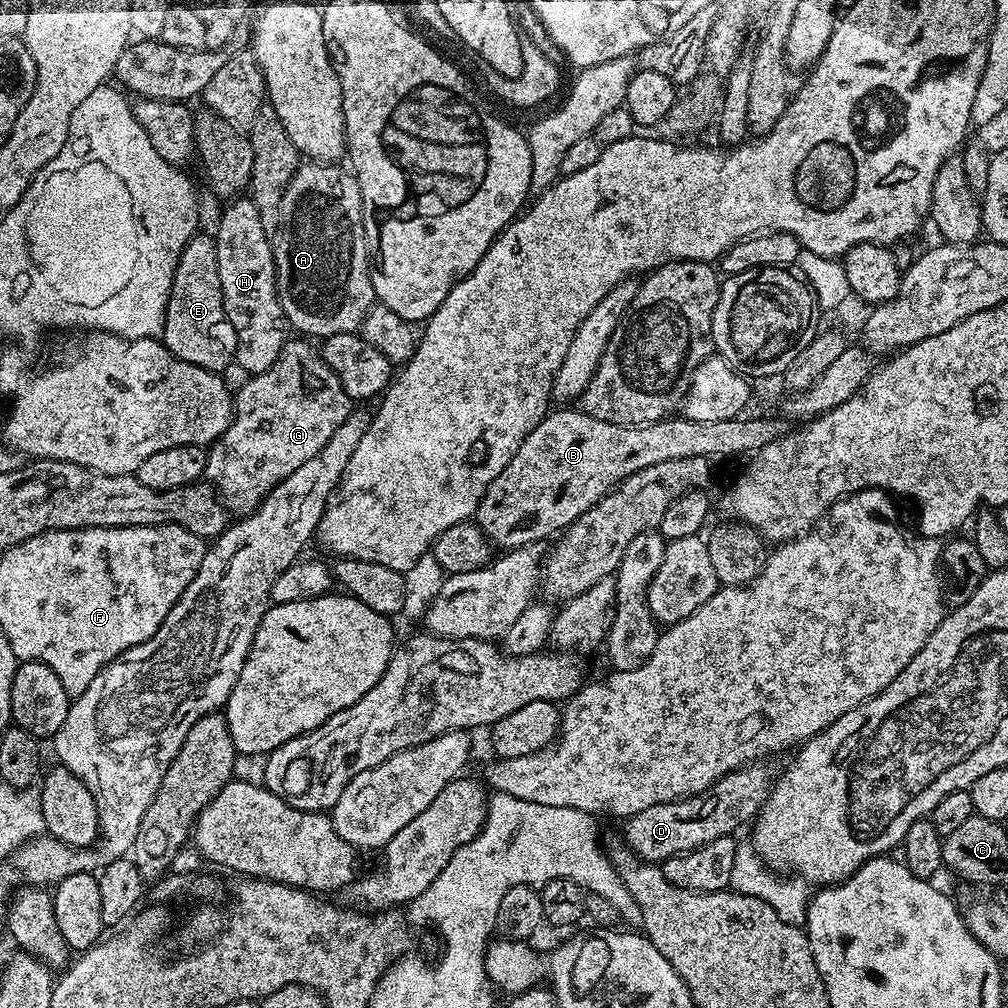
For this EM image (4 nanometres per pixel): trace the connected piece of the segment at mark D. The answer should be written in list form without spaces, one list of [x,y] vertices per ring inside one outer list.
[[[768,762],[745,764],[737,772],[726,774],[705,792],[658,806],[646,806],[638,814],[627,817],[623,839],[636,855],[649,862],[663,862],[683,852],[692,852],[719,836],[739,833],[744,823],[755,821],[766,798],[772,793],[774,771]]]

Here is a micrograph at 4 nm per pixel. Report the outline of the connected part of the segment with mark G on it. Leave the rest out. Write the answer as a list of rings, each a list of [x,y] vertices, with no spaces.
[[[289,338],[270,370],[257,372],[245,380],[248,381],[241,386],[240,392],[238,388],[234,396],[232,424],[207,449],[208,461],[204,471],[207,483],[215,488],[224,507],[236,518],[256,511],[274,486],[294,474],[302,462],[310,462],[310,458],[314,458],[314,454],[330,442],[334,430],[346,422],[354,407],[354,401],[348,397],[346,390],[342,390],[342,382],[338,382],[338,374],[334,374],[334,370],[330,370],[320,357],[317,345],[304,338]]]

